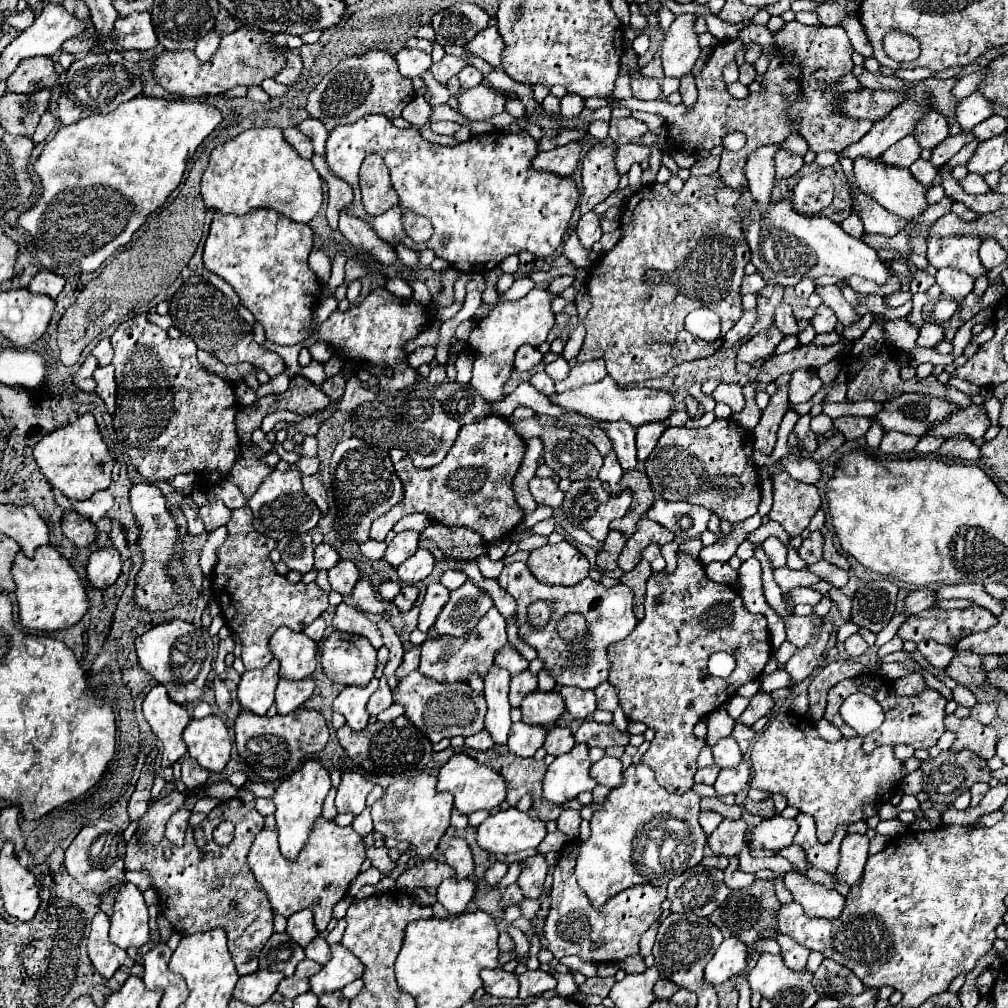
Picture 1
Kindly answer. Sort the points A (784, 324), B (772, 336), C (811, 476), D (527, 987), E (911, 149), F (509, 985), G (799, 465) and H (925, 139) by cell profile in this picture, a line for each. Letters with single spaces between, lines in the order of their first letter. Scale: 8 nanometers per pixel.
A
B
C G
D
E
F
H

